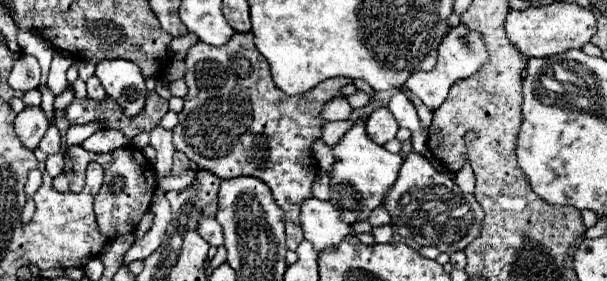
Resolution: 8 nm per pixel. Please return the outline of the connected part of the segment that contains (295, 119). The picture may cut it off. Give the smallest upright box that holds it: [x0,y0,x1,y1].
[174,32,350,250]

